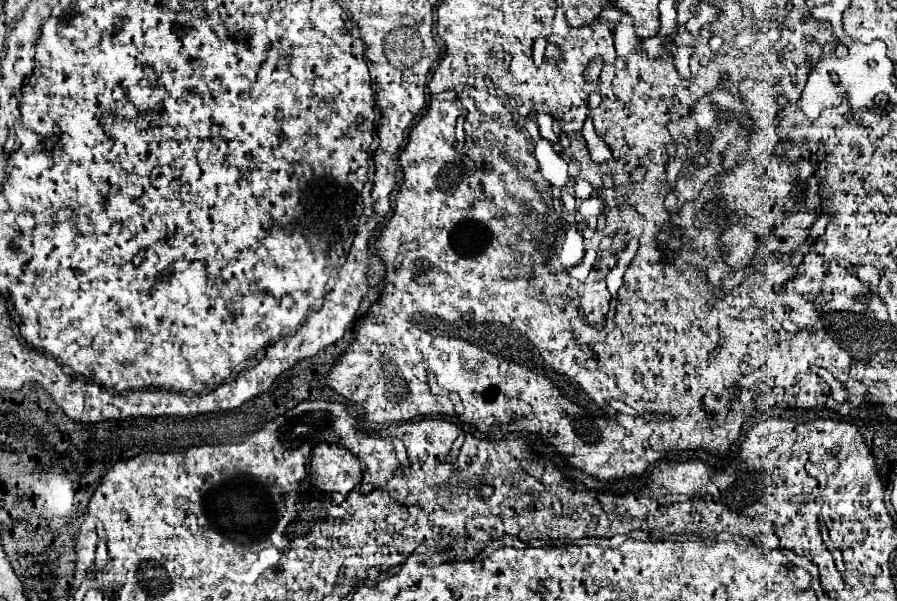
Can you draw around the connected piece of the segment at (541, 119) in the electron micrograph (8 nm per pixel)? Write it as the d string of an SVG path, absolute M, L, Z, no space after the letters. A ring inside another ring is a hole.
M537 113L537 125L539 125L539 129L541 129L541 135L545 137L545 139L551 139L549 135L551 135L551 127L553 127L553 121L555 119L551 119L549 115L545 115L545 113Z

